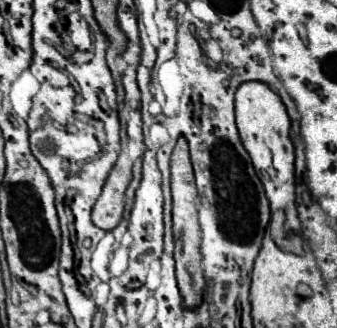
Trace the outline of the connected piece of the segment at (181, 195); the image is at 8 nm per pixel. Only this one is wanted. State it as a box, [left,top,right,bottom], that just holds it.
[170,135,206,307]

